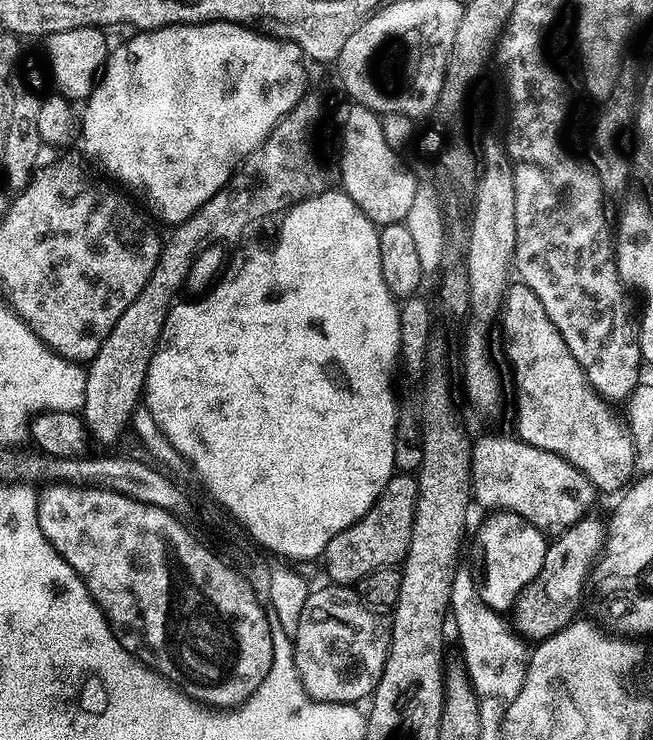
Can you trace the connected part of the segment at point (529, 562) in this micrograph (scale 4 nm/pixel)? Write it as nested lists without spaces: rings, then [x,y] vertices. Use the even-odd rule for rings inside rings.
[[[492,510],[480,524],[480,552],[484,555],[484,584],[479,585],[480,597],[486,606],[498,613],[505,613],[516,595],[535,578],[542,568],[549,541],[526,518],[513,512]]]

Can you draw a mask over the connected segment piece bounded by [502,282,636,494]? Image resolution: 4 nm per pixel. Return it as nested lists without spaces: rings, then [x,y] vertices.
[[[519,282],[509,283],[508,293],[504,296],[503,320],[508,360],[516,371],[516,428],[520,431],[517,432],[519,439],[525,440],[530,446],[553,452],[569,460],[579,472],[586,474],[586,478],[596,487],[597,493],[619,493],[633,479],[636,467],[635,446],[632,444],[627,423],[621,417],[619,420],[612,409],[615,407],[590,387],[582,366],[578,366],[562,338],[560,329],[556,327],[555,319],[545,310],[542,302],[538,302],[538,294],[534,294],[530,286]]]

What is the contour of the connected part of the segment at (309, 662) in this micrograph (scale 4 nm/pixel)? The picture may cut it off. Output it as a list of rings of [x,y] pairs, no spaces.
[[[327,586],[312,590],[306,598],[305,606],[298,621],[298,630],[292,640],[294,662],[300,675],[302,686],[311,700],[321,700],[331,704],[356,704],[360,700],[367,701],[376,691],[382,678],[382,670],[388,657],[388,641],[390,639],[390,624],[384,620],[379,611],[367,606],[356,608],[340,608],[341,589]]]

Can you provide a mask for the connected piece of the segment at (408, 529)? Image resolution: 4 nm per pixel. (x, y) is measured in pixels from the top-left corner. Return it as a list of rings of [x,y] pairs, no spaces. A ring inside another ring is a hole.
[[[396,474],[388,481],[382,494],[372,503],[370,510],[346,530],[334,534],[322,557],[324,568],[333,585],[355,585],[370,570],[399,565],[408,552],[412,533],[412,506],[416,500],[416,482],[411,475]]]

